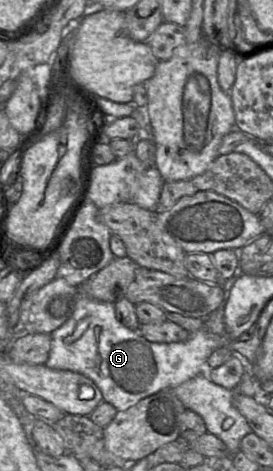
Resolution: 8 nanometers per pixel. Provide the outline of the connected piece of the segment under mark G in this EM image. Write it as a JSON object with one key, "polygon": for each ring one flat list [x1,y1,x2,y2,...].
{"polygon":[[238,273,221,283,225,291,221,305,204,319,204,326,196,332,190,332,186,341,173,343,153,343,146,340,138,330,131,330,122,325,115,315,112,302,98,301,89,297,83,290,83,283,78,288,78,298,71,317,51,333,51,348,44,365,51,369,68,370,90,378,100,389,103,401,113,405,117,411,124,411,140,400,166,389,173,389,191,378,207,371,207,360,217,349,228,347,231,341,225,322,224,309,229,292,238,278]]}

